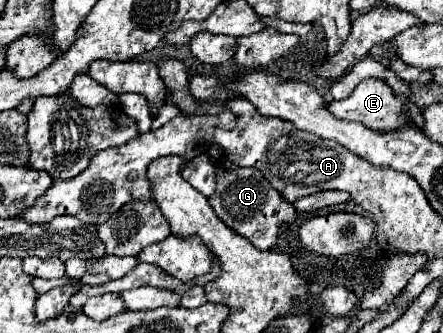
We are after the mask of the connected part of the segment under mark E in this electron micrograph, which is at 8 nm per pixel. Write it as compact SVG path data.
M366 78L362 84L358 84L354 88L354 92L340 102L330 102L328 110L338 118L338 120L346 120L346 122L360 122L366 128L374 130L374 132L396 132L400 128L404 128L406 124L410 124L410 116L408 116L408 106L406 100L402 96L396 96L392 92L392 86L386 82L380 82L378 78Z

